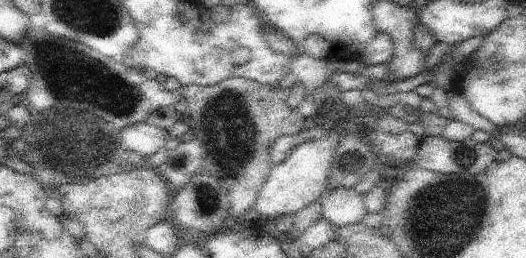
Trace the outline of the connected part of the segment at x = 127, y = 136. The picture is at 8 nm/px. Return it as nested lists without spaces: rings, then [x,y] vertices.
[[[146,122],[136,123],[120,131],[120,143],[124,149],[150,157],[166,145],[170,132]]]

